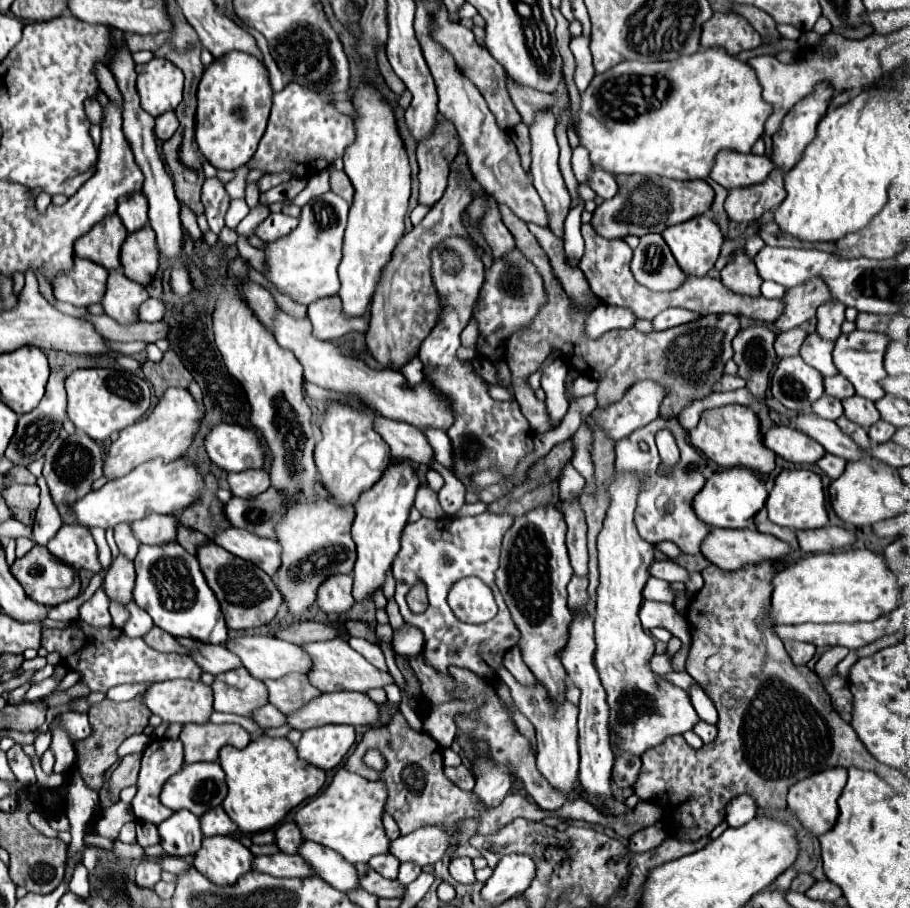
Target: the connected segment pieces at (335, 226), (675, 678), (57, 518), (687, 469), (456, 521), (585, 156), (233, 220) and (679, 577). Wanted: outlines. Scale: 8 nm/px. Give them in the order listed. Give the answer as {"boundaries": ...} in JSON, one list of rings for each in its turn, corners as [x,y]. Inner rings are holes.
{"boundaries":[[[[323,193],[321,197],[313,197],[301,209],[301,221],[297,229],[267,245],[265,255],[269,273],[265,277],[275,283],[275,287],[283,295],[289,295],[293,301],[303,305],[309,305],[321,297],[335,295],[339,291],[337,265],[341,261],[347,213],[349,203],[335,193]]],[[[687,671],[685,673],[669,673],[669,675],[665,675],[665,679],[669,679],[677,687],[683,687],[685,691],[689,691],[691,685],[695,683],[695,679],[691,675],[687,675]]],[[[43,476],[39,477],[36,484],[40,488],[40,504],[35,515],[35,525],[33,525],[33,541],[37,545],[47,545],[49,539],[59,531],[63,525],[61,515],[57,507],[53,505],[46,480]]],[[[655,419],[653,423],[633,431],[629,437],[617,441],[615,453],[617,453],[615,471],[617,473],[633,473],[641,481],[641,491],[639,491],[637,509],[635,509],[635,527],[637,527],[639,535],[647,541],[675,541],[675,545],[681,549],[681,553],[689,553],[689,555],[699,553],[701,541],[709,533],[709,527],[701,519],[697,519],[697,515],[693,513],[691,501],[697,495],[697,491],[701,491],[705,485],[703,469],[705,469],[707,461],[697,449],[693,449],[693,445],[689,443],[687,433],[679,425],[679,421],[677,419],[671,419],[671,421]],[[661,429],[669,429],[675,435],[679,451],[681,451],[681,461],[673,469],[671,475],[657,475],[659,453],[655,447],[655,435]],[[641,439],[649,445],[649,451],[639,449]]],[[[483,511],[481,515],[475,517],[443,517],[443,519],[421,517],[417,523],[405,525],[401,551],[393,561],[393,575],[397,581],[395,601],[401,609],[403,619],[423,631],[425,643],[421,655],[425,663],[429,663],[433,669],[449,671],[449,667],[453,665],[467,667],[479,679],[485,679],[487,683],[493,685],[499,679],[497,671],[503,667],[505,651],[509,651],[513,645],[517,645],[517,639],[521,639],[521,635],[517,635],[517,625],[513,623],[511,613],[503,601],[503,595],[495,585],[501,539],[511,525],[513,525],[511,515],[493,515],[491,511]],[[445,557],[449,557],[451,563],[447,563]],[[469,575],[475,575],[483,583],[487,583],[499,605],[499,613],[495,615],[495,619],[483,625],[461,623],[447,605],[447,593],[451,585],[461,577]],[[417,581],[423,581],[427,585],[427,595],[429,595],[429,607],[423,613],[413,613],[405,603],[407,591]]],[[[581,145],[573,147],[571,163],[573,163],[575,177],[579,179],[581,185],[585,185],[585,183],[587,183],[587,177],[589,177],[589,173],[591,173],[591,161],[589,161],[589,153],[585,151],[585,147],[581,147]]],[[[231,199],[231,203],[229,203],[229,211],[227,211],[227,217],[225,217],[227,227],[235,229],[237,223],[239,223],[247,213],[249,213],[249,207],[247,207],[245,199]]],[[[655,561],[655,563],[651,563],[649,573],[651,573],[653,577],[665,579],[665,581],[669,581],[669,583],[685,583],[689,579],[689,573],[687,573],[685,569],[681,571],[681,569],[679,569],[675,563],[671,563],[671,561]]]]}

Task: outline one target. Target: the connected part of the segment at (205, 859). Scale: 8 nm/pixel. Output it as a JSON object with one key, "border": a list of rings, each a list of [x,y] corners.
{"border":[[[205,837],[193,867],[217,885],[233,885],[253,869],[255,855],[231,837]]]}

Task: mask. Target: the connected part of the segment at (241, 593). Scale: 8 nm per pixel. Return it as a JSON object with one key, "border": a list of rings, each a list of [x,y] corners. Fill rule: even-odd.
{"border":[[[213,541],[199,547],[197,559],[199,559],[201,571],[211,587],[211,591],[215,593],[215,597],[221,605],[221,611],[225,615],[229,629],[235,629],[235,631],[255,629],[255,627],[267,625],[277,615],[277,609],[283,603],[283,599],[281,599],[281,593],[277,591],[273,579],[265,571],[261,571],[259,567],[255,567],[253,563],[249,563],[241,557],[231,555],[229,551],[215,545]]]}

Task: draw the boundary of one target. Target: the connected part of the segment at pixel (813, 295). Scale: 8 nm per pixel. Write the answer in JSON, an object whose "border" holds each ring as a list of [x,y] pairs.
{"border":[[[809,279],[801,287],[793,287],[785,295],[785,313],[777,319],[779,331],[789,331],[799,327],[803,321],[815,317],[817,307],[833,301],[829,287],[825,287],[823,279]]]}

